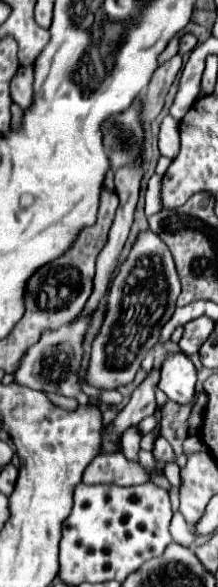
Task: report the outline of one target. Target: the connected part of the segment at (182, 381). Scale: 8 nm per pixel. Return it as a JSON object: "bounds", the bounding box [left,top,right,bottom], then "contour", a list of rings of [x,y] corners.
{"bounds":[158,353,196,405],"contour":[[[172,353],[162,363],[162,377],[158,387],[178,405],[196,403],[196,369],[184,353]]]}

